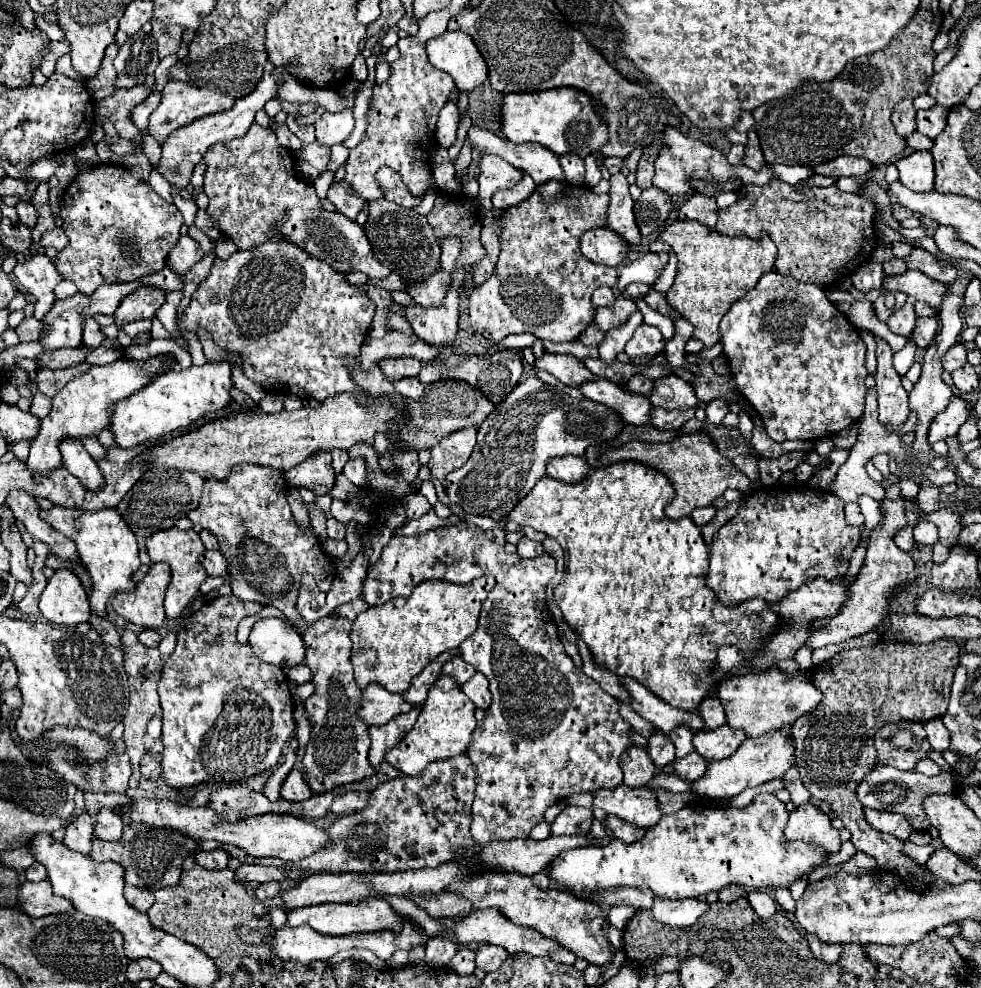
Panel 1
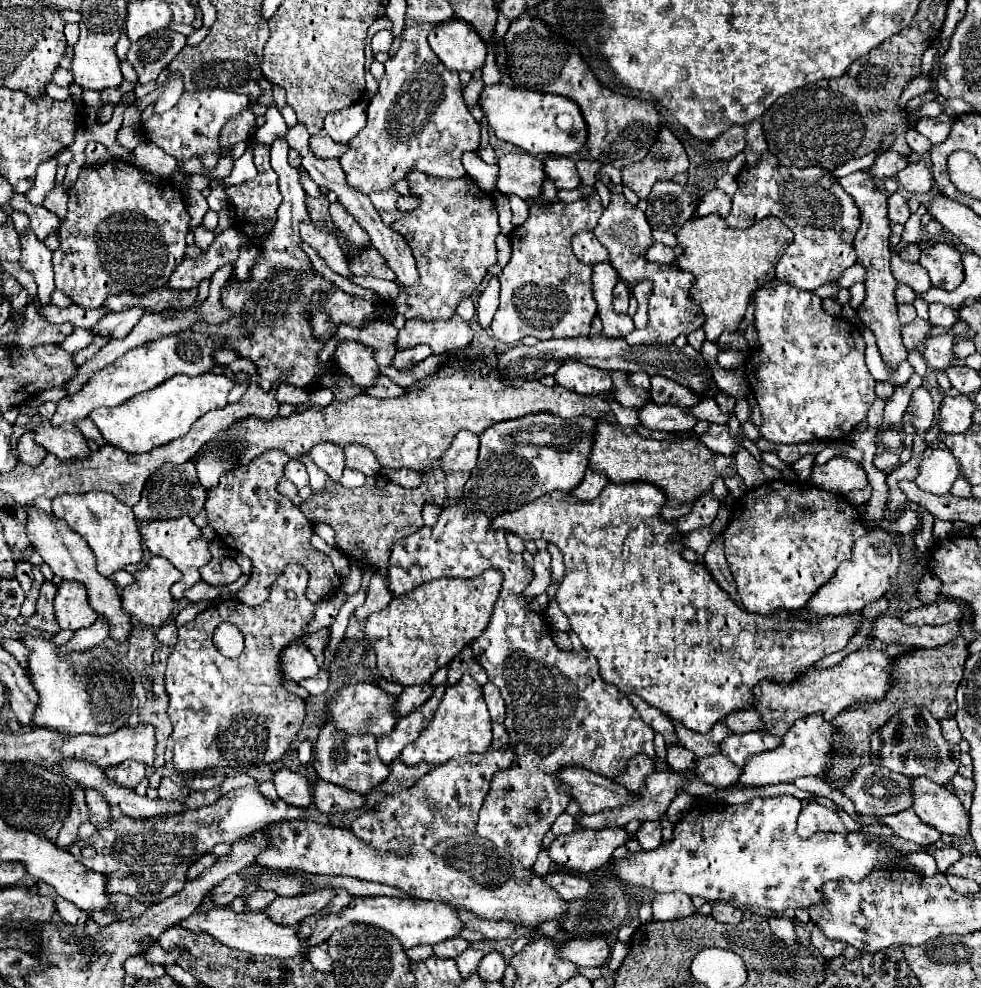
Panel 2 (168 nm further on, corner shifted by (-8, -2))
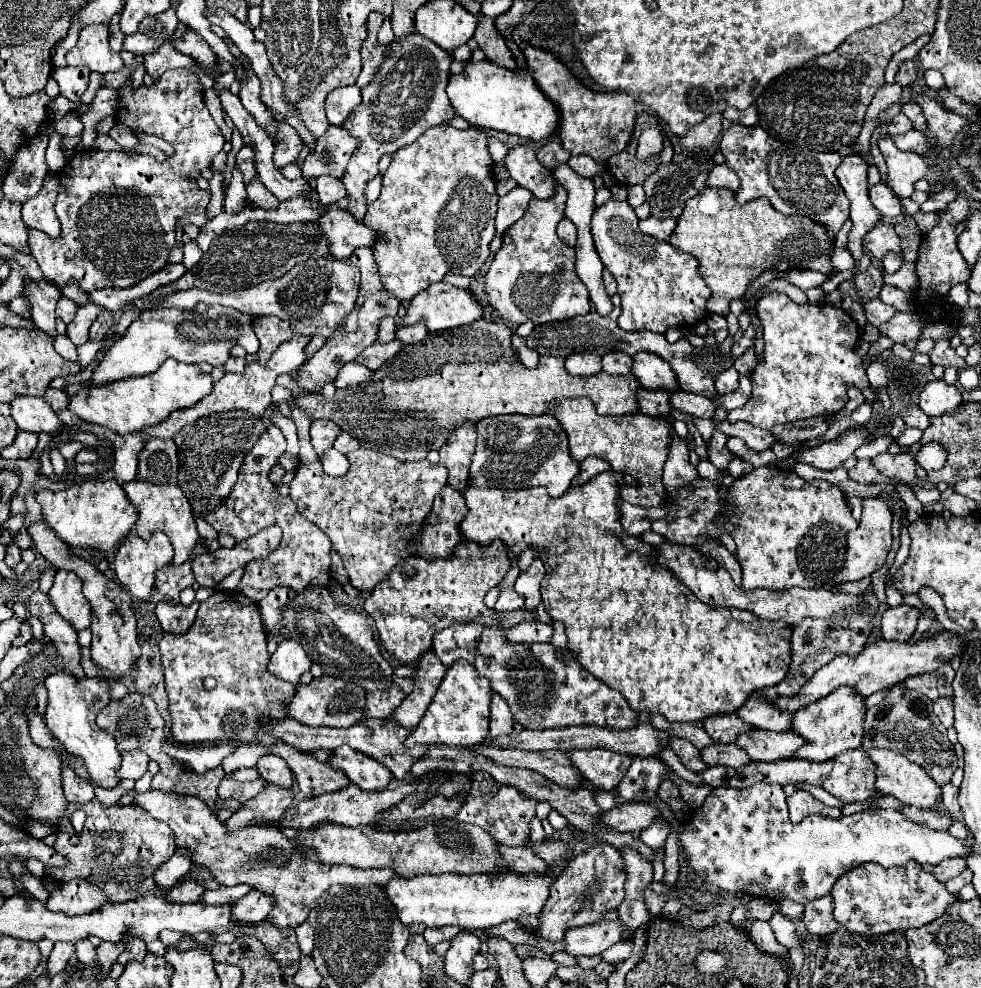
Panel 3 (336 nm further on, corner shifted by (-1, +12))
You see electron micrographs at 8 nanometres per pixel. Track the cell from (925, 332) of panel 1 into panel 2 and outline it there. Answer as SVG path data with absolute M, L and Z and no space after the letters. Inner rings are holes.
M916 318L914 322L910 322L908 326L902 326L902 330L900 330L900 334L902 334L902 340L904 340L904 346L906 346L906 350L910 352L910 350L916 350L916 348L920 348L922 344L924 344L924 340L928 338L928 332L930 332L930 324L928 322L924 322L924 320L920 320L920 318Z

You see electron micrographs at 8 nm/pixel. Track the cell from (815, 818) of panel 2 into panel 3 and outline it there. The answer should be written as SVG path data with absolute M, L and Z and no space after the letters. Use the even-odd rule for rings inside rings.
M797 790L793 796L787 798L787 806L789 806L789 814L791 814L791 822L801 822L805 816L809 814L823 814L829 818L839 818L841 810L839 808L829 808L823 802L815 800L809 792L805 790Z

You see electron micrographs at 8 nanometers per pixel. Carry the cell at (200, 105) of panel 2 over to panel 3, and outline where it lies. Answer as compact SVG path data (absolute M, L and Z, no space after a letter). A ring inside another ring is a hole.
M169 70L151 88L131 90L119 88L119 122L127 124L133 133L156 135L167 141L175 150L165 162L157 162L153 156L133 156L127 152L101 152L83 150L75 154L67 166L59 172L59 194L55 212L61 222L61 236L51 238L45 232L31 232L31 254L39 262L45 278L57 288L77 282L83 292L97 288L129 288L167 264L169 252L175 246L175 222L186 214L205 212L211 196L199 190L195 178L199 170L209 166L217 152L223 150L225 138L221 136L213 116L205 106L205 90L199 78L189 70Z

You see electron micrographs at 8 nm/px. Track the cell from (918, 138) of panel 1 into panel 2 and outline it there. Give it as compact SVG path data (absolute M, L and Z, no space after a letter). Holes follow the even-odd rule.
M914 128L906 132L906 142L908 142L908 146L910 146L916 154L926 154L926 152L930 150L930 146L932 146L930 140L924 138L922 134L916 134Z

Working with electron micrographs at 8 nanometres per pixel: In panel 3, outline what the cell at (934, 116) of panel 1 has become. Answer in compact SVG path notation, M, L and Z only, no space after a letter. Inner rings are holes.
M917 102L903 104L903 114L913 122L913 128L915 130L921 130L921 132L927 130L927 122L925 122L925 116L923 116L923 108Z

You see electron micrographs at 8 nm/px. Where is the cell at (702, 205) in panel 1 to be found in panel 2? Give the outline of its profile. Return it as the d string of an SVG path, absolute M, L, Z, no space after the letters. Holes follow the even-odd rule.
M714 188L712 192L706 192L698 210L696 210L696 216L708 216L708 214L720 214L722 218L728 216L730 212L730 204L732 204L732 198L728 198L728 194L720 188Z

